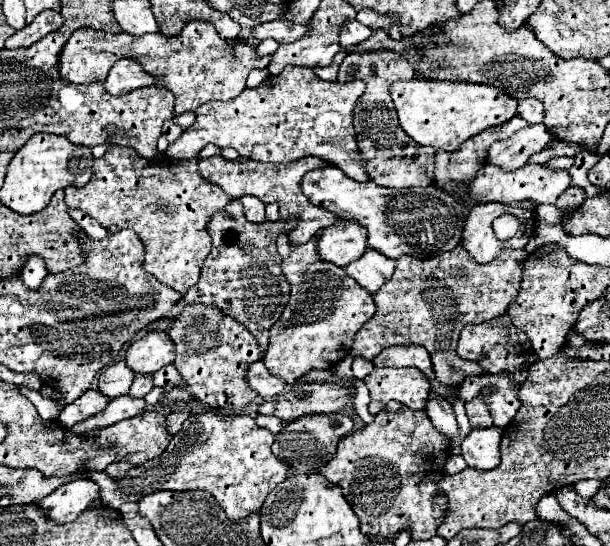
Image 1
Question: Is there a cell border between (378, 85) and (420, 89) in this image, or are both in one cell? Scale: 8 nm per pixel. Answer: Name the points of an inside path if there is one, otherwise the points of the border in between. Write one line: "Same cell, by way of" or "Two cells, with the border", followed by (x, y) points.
Two cells, with the border (416, 77), (406, 79), (406, 81), (393, 82), (389, 88), (391, 98), (398, 112), (398, 123), (401, 127)

